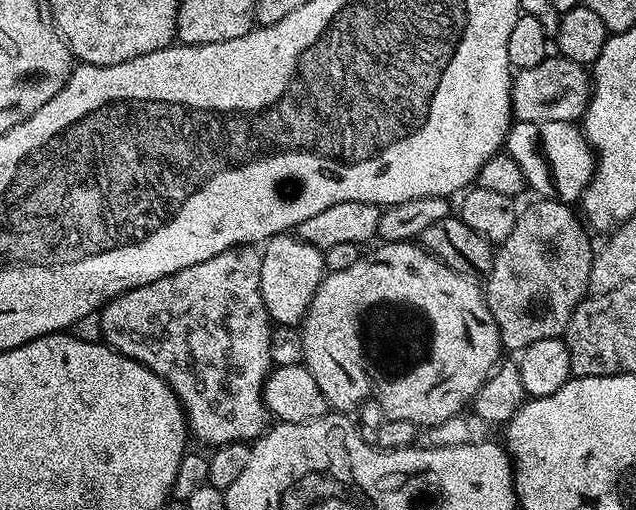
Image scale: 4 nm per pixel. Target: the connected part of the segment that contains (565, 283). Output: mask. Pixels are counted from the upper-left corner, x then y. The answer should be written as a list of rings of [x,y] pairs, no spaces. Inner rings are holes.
[[[544,199],[534,200],[534,205],[529,205],[526,209],[522,208],[517,214],[517,222],[511,231],[511,235],[507,235],[507,239],[500,242],[499,248],[493,254],[493,266],[489,272],[489,276],[484,278],[483,292],[485,294],[485,302],[491,311],[491,315],[495,319],[495,323],[499,327],[499,335],[501,336],[501,344],[506,350],[514,349],[520,351],[531,347],[531,343],[539,343],[539,339],[551,339],[552,337],[561,337],[564,334],[567,323],[571,319],[571,315],[575,311],[578,303],[585,300],[589,293],[589,276],[591,275],[591,263],[593,262],[593,254],[595,245],[585,238],[586,230],[577,226],[577,221],[573,218],[573,213],[568,204],[564,201],[547,201]]]

